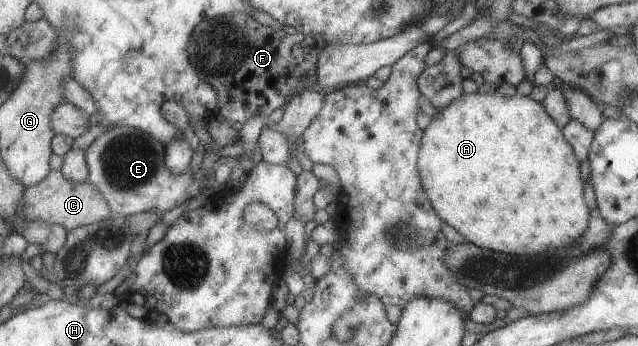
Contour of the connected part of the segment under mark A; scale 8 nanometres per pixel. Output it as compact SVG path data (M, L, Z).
M465 94L425 130L420 169L431 202L443 220L470 243L506 255L536 255L572 246L588 228L593 212L584 199L581 164L563 130L541 103L529 96Z

